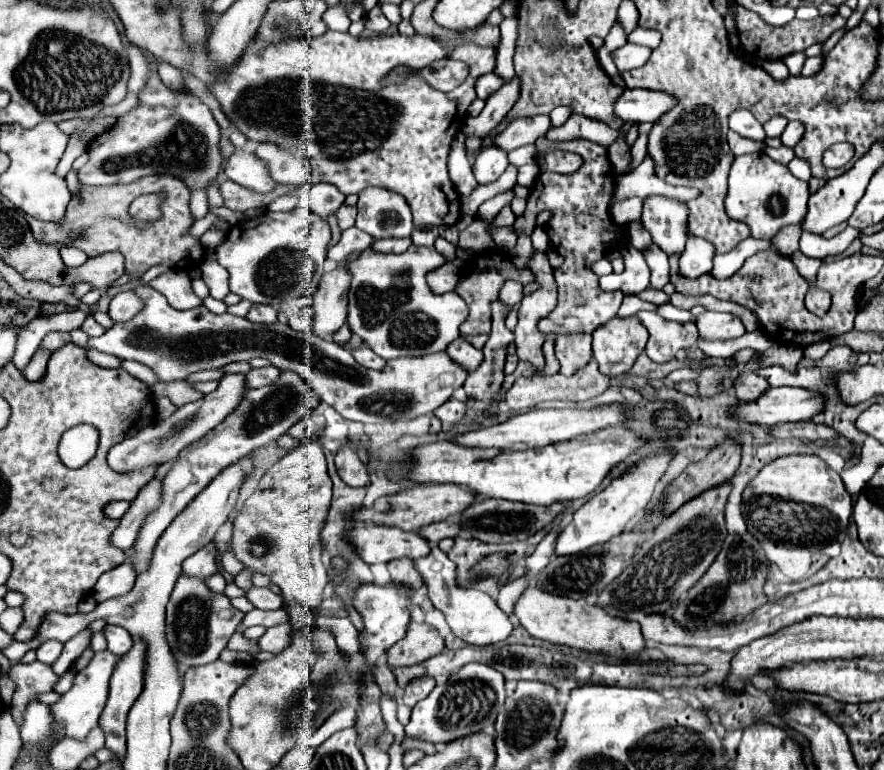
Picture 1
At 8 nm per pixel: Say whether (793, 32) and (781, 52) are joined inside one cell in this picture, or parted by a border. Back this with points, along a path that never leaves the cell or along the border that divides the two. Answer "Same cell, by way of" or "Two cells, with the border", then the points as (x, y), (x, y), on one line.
Same cell, by way of (789, 39)

